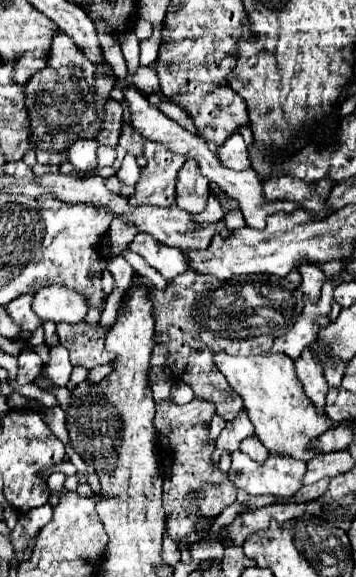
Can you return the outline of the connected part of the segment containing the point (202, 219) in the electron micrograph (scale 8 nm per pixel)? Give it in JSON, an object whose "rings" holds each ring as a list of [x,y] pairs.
{"rings":[[[210,196],[206,210],[204,210],[202,214],[198,214],[194,222],[196,222],[196,224],[198,224],[198,222],[200,222],[200,224],[212,224],[212,222],[218,222],[222,216],[224,216],[224,210],[222,210],[220,202],[218,202],[214,196]]]}

